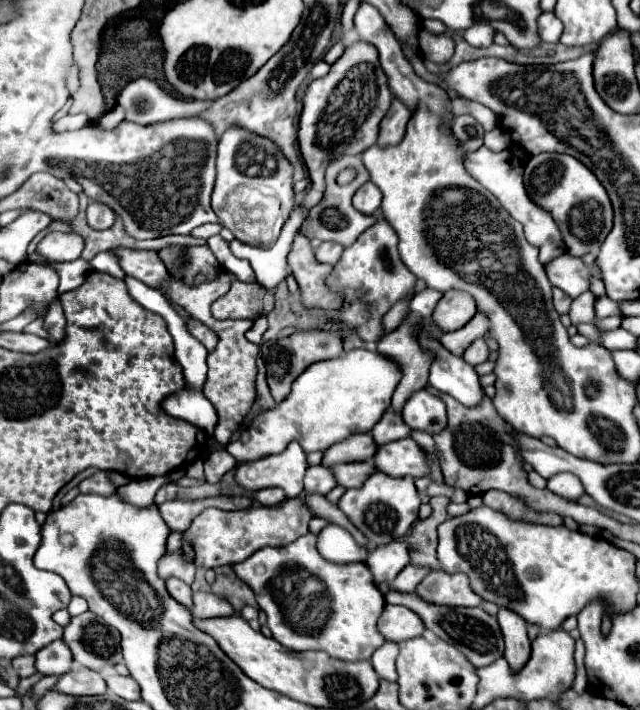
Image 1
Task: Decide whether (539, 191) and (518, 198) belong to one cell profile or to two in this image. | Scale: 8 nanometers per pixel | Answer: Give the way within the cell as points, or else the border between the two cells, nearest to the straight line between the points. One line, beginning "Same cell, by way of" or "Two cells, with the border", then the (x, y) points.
Two cells, with the border (524, 161), (524, 185), (526, 186), (526, 191), (534, 203), (537, 203), (552, 214), (559, 230), (562, 232), (567, 252)

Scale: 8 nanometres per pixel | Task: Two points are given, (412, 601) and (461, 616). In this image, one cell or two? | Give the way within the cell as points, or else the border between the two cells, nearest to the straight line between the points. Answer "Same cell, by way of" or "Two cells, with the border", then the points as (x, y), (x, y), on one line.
Same cell, by way of (461, 618)

